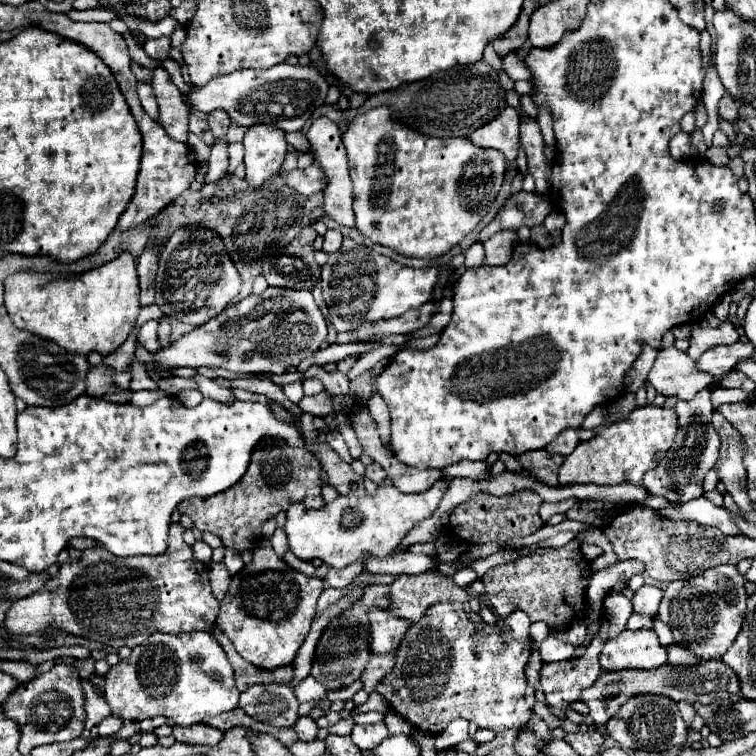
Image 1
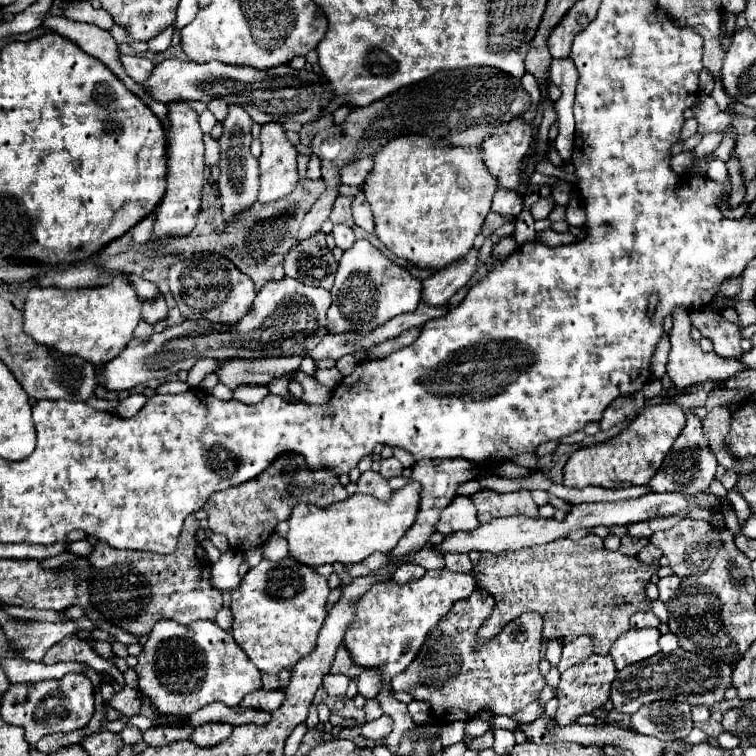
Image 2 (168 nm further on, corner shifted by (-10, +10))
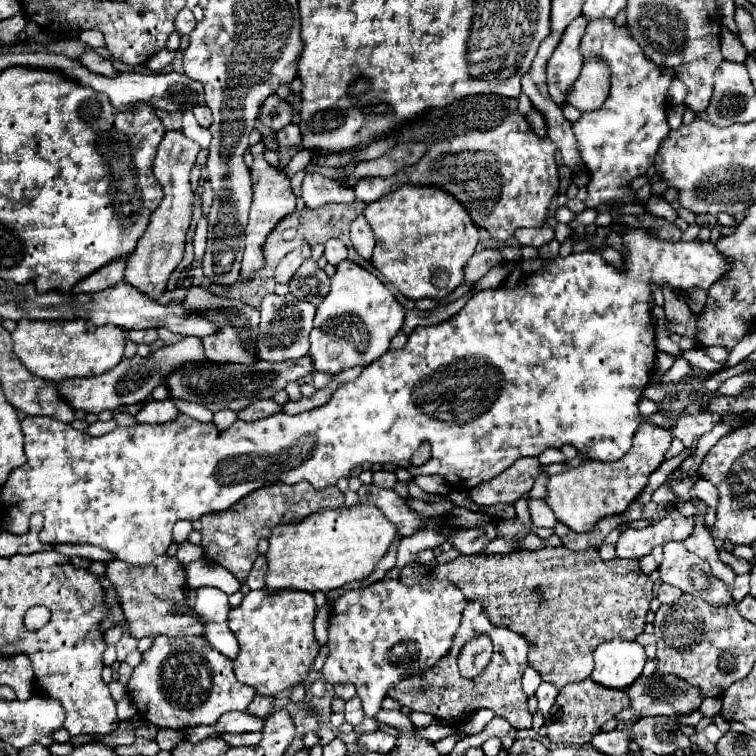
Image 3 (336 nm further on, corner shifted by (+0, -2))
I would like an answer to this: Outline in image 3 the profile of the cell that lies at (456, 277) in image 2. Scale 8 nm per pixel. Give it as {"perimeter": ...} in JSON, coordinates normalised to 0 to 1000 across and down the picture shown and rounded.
{"perimeter":[[[655,328],[655,331],[636,331],[636,333],[628,333],[626,341],[620,344],[618,354],[615,354],[615,373],[631,373],[636,370],[644,357],[649,357],[652,352],[660,352],[665,349],[668,341],[663,339],[663,333]]]}

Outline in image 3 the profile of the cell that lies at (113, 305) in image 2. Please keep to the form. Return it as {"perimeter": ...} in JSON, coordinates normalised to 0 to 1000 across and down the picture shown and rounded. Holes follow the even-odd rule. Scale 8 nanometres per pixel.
{"perimeter":[[[25,423],[17,444],[17,466],[33,487],[60,503],[128,497],[152,487],[163,474],[165,439],[155,431],[115,431],[112,426],[83,423]],[[128,437],[128,439],[123,439]]]}

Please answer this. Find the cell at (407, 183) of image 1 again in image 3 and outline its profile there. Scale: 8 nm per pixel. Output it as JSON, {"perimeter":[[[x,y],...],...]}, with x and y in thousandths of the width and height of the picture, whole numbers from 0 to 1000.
{"perimeter":[[[536,243],[520,257],[485,270],[480,286],[499,315],[491,349],[536,394],[583,397],[612,376],[612,354],[631,328],[634,302],[599,259],[581,249]]]}

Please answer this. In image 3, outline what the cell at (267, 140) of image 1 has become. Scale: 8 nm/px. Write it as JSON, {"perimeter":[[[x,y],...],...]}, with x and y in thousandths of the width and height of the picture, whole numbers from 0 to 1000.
{"perimeter":[[[340,188],[337,193],[329,196],[335,204],[335,220],[332,225],[332,241],[335,241],[335,270],[332,270],[332,280],[329,280],[329,296],[324,304],[324,339],[321,339],[321,349],[319,349],[319,368],[329,370],[340,357],[348,354],[348,323],[353,317],[353,312],[361,307],[361,302],[369,296],[369,291],[374,291],[377,286],[382,286],[385,280],[390,280],[390,257],[385,251],[385,241],[382,235],[361,222],[358,217],[353,217],[353,212],[348,209],[348,188]]]}

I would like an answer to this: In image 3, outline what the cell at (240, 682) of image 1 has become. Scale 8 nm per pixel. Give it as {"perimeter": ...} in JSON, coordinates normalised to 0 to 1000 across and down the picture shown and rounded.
{"perimeter":[[[337,921],[335,923],[335,929],[332,929],[332,934],[327,937],[327,942],[335,942],[337,947],[343,947],[343,950],[348,950],[353,942],[356,942],[356,937],[361,934],[361,926],[356,923],[356,921]]]}

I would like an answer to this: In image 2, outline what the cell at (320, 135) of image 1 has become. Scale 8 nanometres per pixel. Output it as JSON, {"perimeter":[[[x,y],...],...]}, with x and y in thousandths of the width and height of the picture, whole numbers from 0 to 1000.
{"perimeter":[[[480,251],[470,257],[467,262],[467,270],[464,270],[464,278],[467,278],[467,291],[475,302],[485,304],[485,307],[493,307],[496,296],[493,296],[493,283],[491,283],[491,275],[480,259]]]}

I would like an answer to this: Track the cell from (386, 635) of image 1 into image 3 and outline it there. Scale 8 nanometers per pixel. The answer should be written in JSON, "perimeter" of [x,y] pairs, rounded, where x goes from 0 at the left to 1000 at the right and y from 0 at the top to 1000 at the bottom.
{"perimeter":[[[522,746],[522,751],[512,757],[512,765],[517,767],[504,767],[488,778],[462,780],[459,786],[454,786],[440,799],[435,820],[435,868],[425,889],[430,894],[430,902],[470,905],[472,921],[478,923],[485,947],[496,947],[504,939],[504,929],[512,921],[512,910],[533,899],[536,892],[552,894],[562,889],[562,884],[570,884],[578,873],[589,870],[589,865],[594,865],[594,857],[599,854],[599,841],[610,825],[610,815],[618,799],[612,783],[591,767],[557,767],[546,775],[530,772],[522,765],[528,765],[533,749],[536,746]]]}

